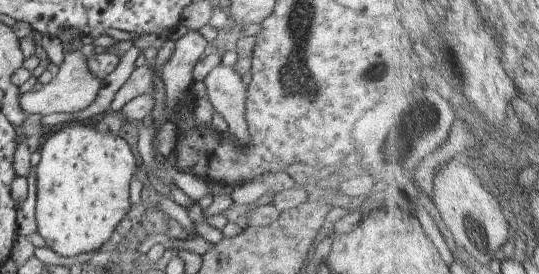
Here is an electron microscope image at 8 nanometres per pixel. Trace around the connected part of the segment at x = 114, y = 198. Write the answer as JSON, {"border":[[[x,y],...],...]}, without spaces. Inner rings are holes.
{"border":[[[71,122],[49,133],[39,148],[41,160],[35,170],[37,232],[47,248],[62,257],[101,251],[132,205],[129,183],[137,160],[125,138],[105,134],[100,128],[95,122]]]}

